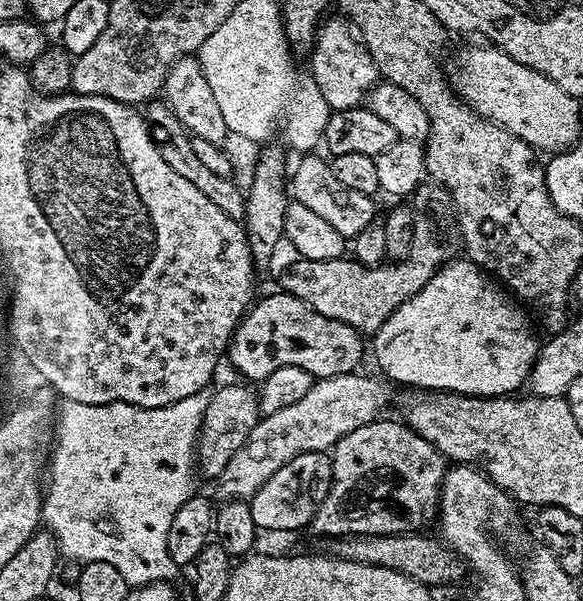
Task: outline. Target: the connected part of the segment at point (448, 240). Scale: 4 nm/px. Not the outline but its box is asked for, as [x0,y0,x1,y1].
[279,180,458,336]

